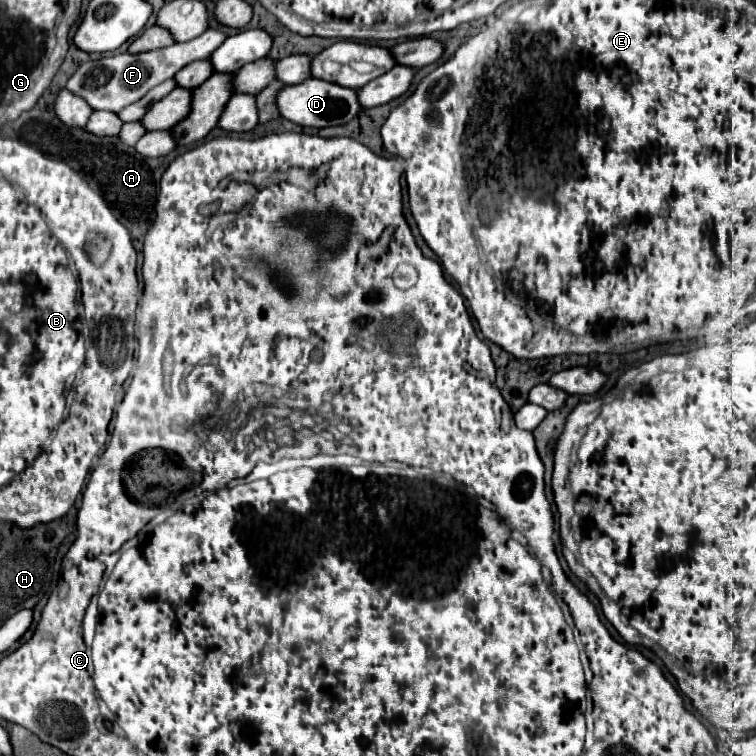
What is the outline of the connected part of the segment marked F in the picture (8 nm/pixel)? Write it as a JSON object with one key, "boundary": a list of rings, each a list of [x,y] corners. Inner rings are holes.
{"boundary":[[[208,28],[202,36],[188,40],[188,42],[176,42],[168,48],[152,50],[152,52],[142,52],[142,54],[114,54],[114,56],[104,56],[92,62],[82,64],[74,76],[68,80],[66,88],[72,90],[74,94],[82,96],[94,110],[110,110],[110,112],[120,112],[124,106],[138,102],[148,90],[152,90],[156,84],[162,84],[168,78],[174,78],[178,70],[188,66],[190,62],[196,60],[206,60],[212,56],[212,52],[226,40],[226,34]]]}

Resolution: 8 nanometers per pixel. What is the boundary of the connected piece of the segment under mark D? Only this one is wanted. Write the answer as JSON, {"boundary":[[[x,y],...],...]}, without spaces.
{"boundary":[[[308,78],[302,84],[294,84],[294,86],[284,86],[278,92],[278,108],[286,120],[312,128],[346,124],[364,110],[362,104],[358,102],[358,92],[354,88],[344,88],[334,82],[326,82],[318,78]]]}

